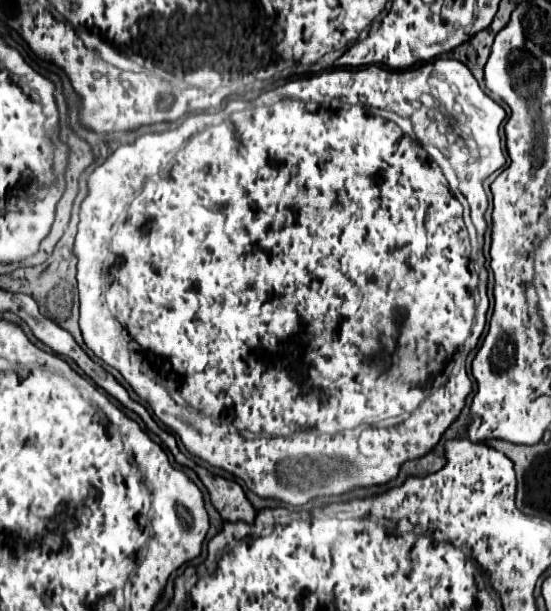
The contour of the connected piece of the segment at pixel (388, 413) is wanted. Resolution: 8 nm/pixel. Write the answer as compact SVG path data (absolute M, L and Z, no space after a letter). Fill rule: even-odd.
M435 60L411 70L385 70L379 66L325 70L311 75L311 78L287 82L277 90L261 94L257 100L245 102L243 110L233 112L217 126L205 126L205 116L189 116L187 122L183 122L179 128L175 126L165 132L143 134L133 144L127 144L131 148L117 148L117 152L113 152L89 174L87 196L81 202L79 210L79 232L73 252L79 258L76 275L79 288L79 326L87 348L101 362L121 372L135 394L151 406L153 414L165 426L179 434L181 442L193 456L241 478L245 486L261 498L275 498L291 506L305 506L313 498L341 496L355 488L371 488L395 480L399 468L407 460L421 458L437 446L443 432L459 418L465 406L465 398L473 388L466 372L465 360L477 346L486 326L489 299L485 258L482 250L472 247L470 242L484 242L487 230L487 194L483 190L483 180L505 164L505 154L501 150L499 138L499 126L503 118L505 110L479 88L477 80L465 64L461 64L459 60ZM427 94L427 102L430 98L433 110L427 110L421 102L425 100L421 97ZM161 170L167 170L165 178L157 178L157 182L149 182L149 186L141 190L143 182L149 176L159 174ZM139 192L141 198L133 202ZM107 248L109 262L111 252L115 260L113 276L109 266L109 280L105 280L103 296L101 274L103 262L107 258ZM128 334L139 351L131 350ZM151 346L155 365L143 356L143 352ZM157 368L161 368L167 378L173 378L174 384L161 383L161 372Z

